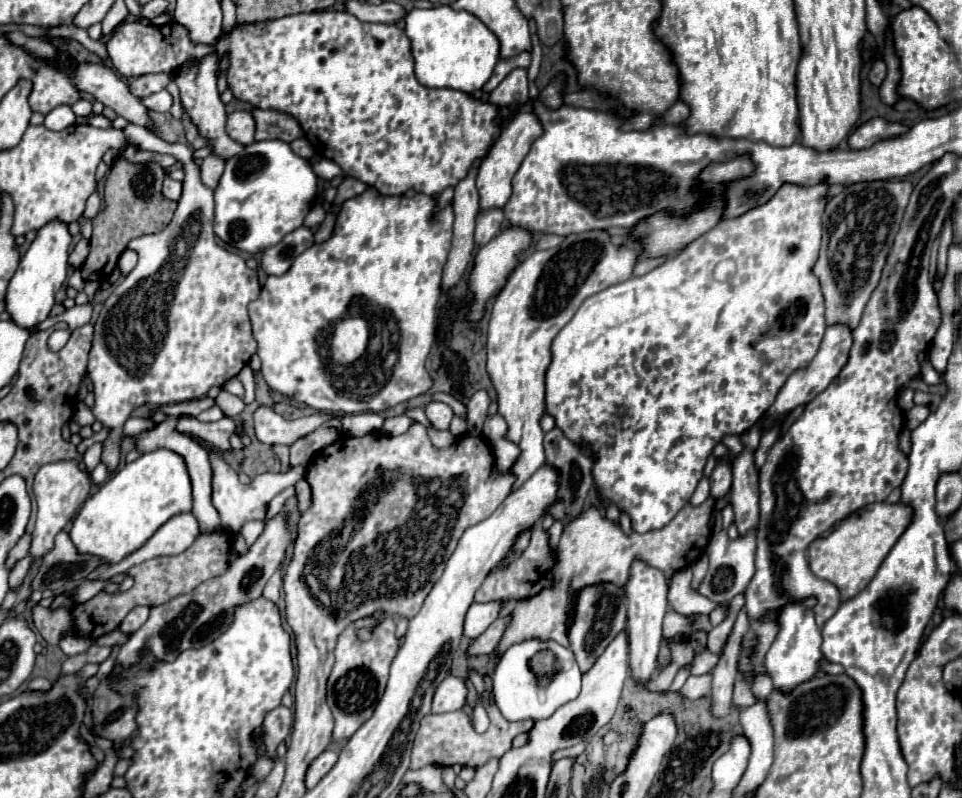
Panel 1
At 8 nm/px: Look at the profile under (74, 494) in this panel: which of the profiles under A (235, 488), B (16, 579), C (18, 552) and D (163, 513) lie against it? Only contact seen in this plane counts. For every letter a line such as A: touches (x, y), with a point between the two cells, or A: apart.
A: apart
B: touches (31, 556)
C: touches (30, 543)
D: touches (79, 509)

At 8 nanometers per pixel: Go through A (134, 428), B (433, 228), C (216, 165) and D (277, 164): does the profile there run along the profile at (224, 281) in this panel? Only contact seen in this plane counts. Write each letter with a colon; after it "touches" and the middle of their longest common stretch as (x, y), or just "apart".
A: touches (124, 424)
B: touches (250, 321)
C: touches (202, 181)
D: touches (213, 213)

